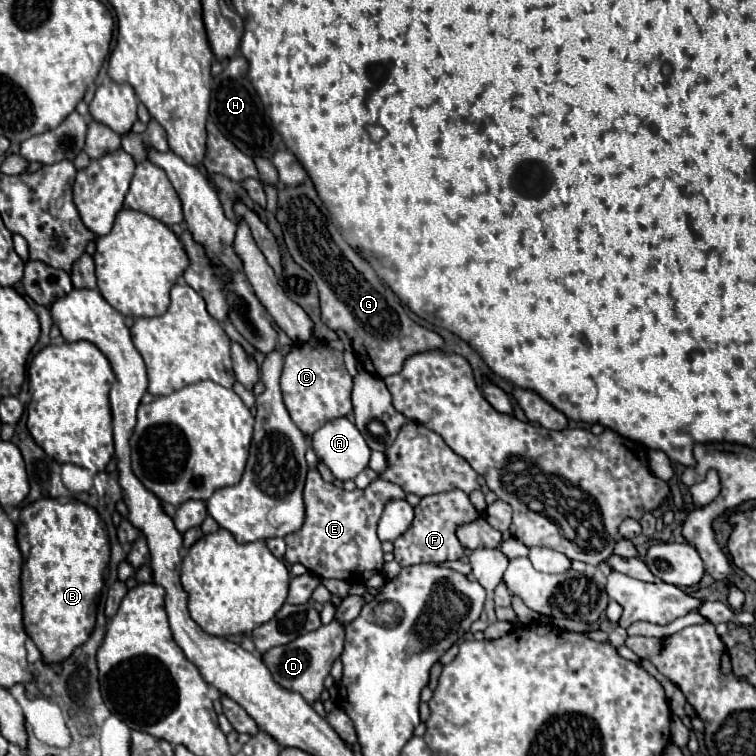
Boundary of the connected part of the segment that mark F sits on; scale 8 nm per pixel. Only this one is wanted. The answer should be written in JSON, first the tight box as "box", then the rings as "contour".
{"box":[393,490,483,566],"contour":[[[449,490],[443,494],[431,494],[421,498],[421,502],[415,506],[415,518],[411,526],[407,528],[407,534],[401,534],[393,546],[395,560],[401,566],[413,566],[413,564],[423,564],[423,562],[453,562],[461,560],[465,556],[465,548],[461,546],[457,538],[457,528],[469,522],[475,522],[483,518],[483,512],[479,512],[469,496],[463,490]]]}

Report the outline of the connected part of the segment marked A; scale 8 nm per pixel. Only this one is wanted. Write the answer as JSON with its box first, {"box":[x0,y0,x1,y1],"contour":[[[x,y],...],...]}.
{"box":[313,418,369,480],"contour":[[[337,418],[313,434],[315,454],[329,466],[337,480],[353,480],[369,464],[369,446],[357,426],[347,418]]]}

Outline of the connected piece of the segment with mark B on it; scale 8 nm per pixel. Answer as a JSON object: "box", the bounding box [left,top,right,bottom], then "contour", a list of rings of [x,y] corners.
{"box":[17,498,109,664],"contour":[[[41,498],[21,510],[21,518],[17,522],[17,546],[23,554],[21,602],[25,632],[39,648],[45,664],[63,662],[77,646],[87,642],[95,626],[93,602],[103,588],[103,574],[109,564],[109,540],[105,526],[97,510],[79,500],[59,502],[53,498]]]}

